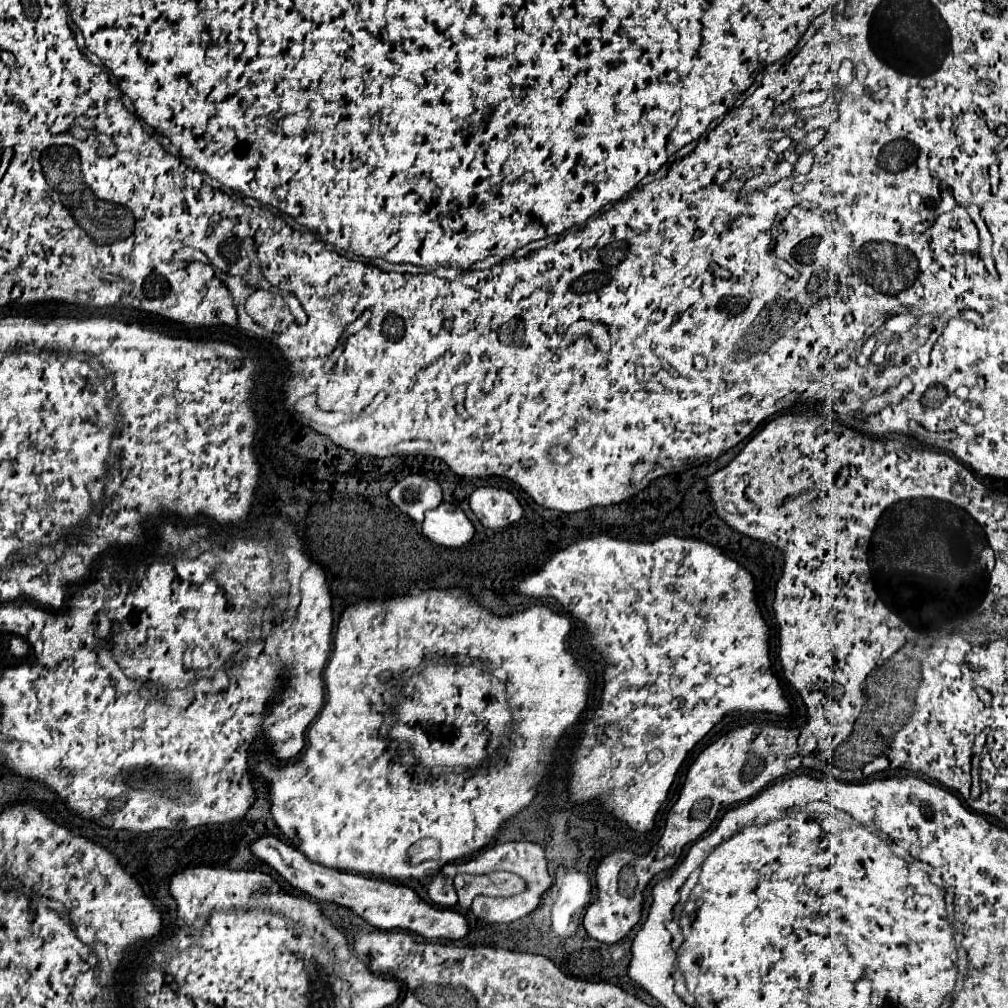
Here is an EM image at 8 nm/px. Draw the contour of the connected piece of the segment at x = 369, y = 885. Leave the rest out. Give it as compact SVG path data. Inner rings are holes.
M274 836L260 838L252 844L252 852L268 862L274 870L278 870L296 890L320 900L320 902L334 902L338 906L350 908L358 916L362 916L370 926L380 928L380 930L408 930L424 940L462 940L468 932L468 920L456 912L456 910L440 910L424 902L412 888L388 882L388 880L374 880L366 878L362 874L352 874L352 872L340 872L326 868L318 862L308 860L300 850L294 846L284 844L282 840Z

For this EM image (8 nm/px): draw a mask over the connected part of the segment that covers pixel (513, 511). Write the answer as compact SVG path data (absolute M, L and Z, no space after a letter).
M476 488L470 498L470 510L486 528L506 528L522 518L520 502L502 488Z

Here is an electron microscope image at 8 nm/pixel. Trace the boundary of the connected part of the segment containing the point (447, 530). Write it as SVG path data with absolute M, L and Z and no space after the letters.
M442 502L442 506L426 512L422 534L438 546L458 548L472 540L474 524L458 506Z

